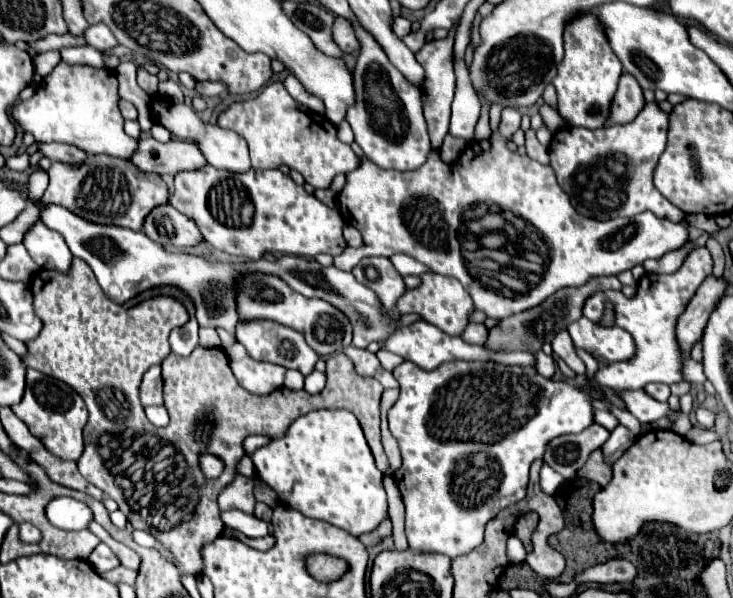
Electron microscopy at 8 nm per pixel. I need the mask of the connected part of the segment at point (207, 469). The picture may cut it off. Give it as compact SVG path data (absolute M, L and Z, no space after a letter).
M203 454L199 462L201 462L201 470L205 472L207 478L217 478L221 474L221 470L223 470L223 462L217 456Z

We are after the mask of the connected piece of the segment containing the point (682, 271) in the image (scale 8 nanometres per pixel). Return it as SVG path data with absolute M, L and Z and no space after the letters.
M707 248L693 250L681 268L673 274L645 274L637 286L637 294L633 298L627 298L623 292L617 290L605 290L595 292L585 300L583 316L587 316L591 322L597 322L601 318L605 300L613 300L615 312L617 312L617 326L633 334L633 340L637 340L637 356L629 362L621 364L609 364L601 366L597 372L597 382L611 386L615 392L625 388L645 388L651 382L663 382L663 384L675 384L683 380L683 350L675 336L675 326L679 316L685 312L689 300L697 292L699 284L713 272L713 258Z

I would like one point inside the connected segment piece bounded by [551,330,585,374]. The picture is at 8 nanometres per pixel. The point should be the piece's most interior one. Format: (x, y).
(562, 346)

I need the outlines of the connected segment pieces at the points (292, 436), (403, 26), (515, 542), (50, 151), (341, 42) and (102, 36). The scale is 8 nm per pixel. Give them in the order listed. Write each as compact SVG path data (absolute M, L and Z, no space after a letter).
M315 410L299 416L281 438L273 438L269 444L255 450L251 460L255 466L255 476L259 476L259 480L277 494L277 502L299 510L307 518L329 522L353 536L369 534L377 530L381 522L389 520L383 474L375 466L359 420L349 410Z
M403 16L395 18L395 20L393 20L393 32L395 32L399 38L407 36L407 34L411 32L411 22L409 22L407 18L403 18Z
M509 538L509 542L507 542L507 554L509 554L509 558L515 564L523 562L525 556L527 556L527 552L525 552L525 548L523 548L523 544L521 544L519 538Z
M59 142L39 144L39 152L41 152L43 156L47 156L49 160L65 162L65 164L79 164L81 160L87 158L87 154L81 152L79 148L73 148L71 144L59 144Z
M337 16L335 18L335 24L333 24L333 42L345 52L345 54L351 54L355 50L359 50L359 44L357 44L357 38L355 38L355 32L353 32L353 26L349 24L349 20Z
M95 24L95 26L89 26L87 32L85 32L85 38L89 42L89 46L97 48L99 52L109 52L117 46L117 40L115 36L111 34L111 30L105 26L105 24Z

